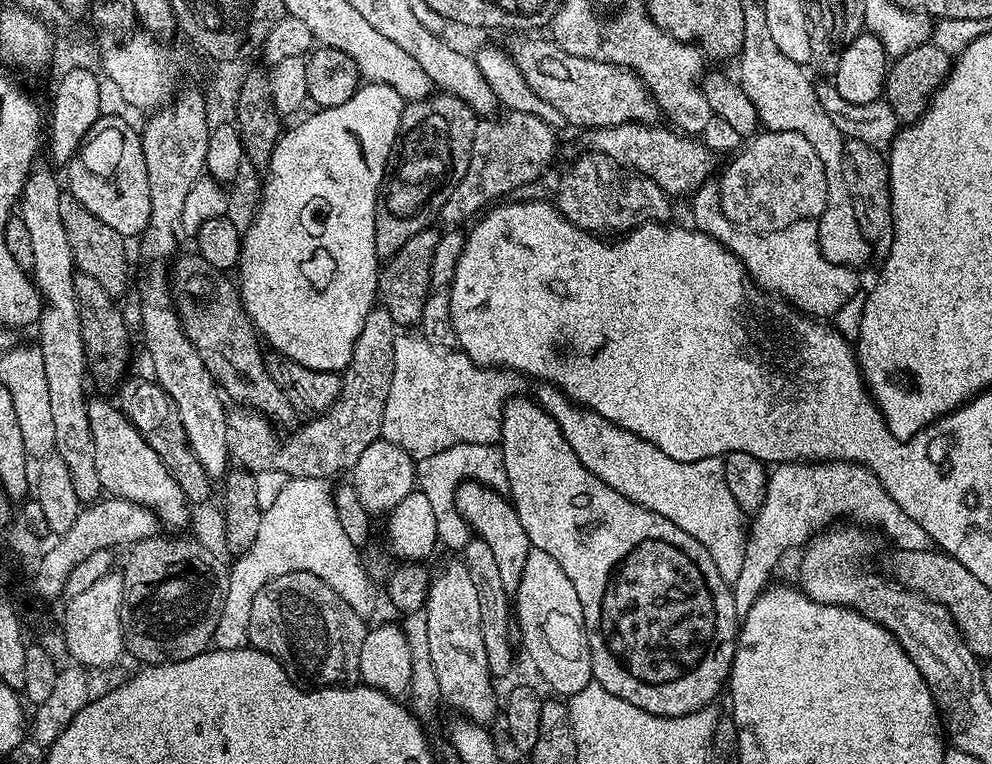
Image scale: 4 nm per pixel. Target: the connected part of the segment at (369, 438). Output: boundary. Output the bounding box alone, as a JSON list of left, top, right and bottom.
[226,306,398,479]

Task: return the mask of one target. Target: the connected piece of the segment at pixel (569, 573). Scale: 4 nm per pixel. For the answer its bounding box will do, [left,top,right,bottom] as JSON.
[498,394,738,716]

